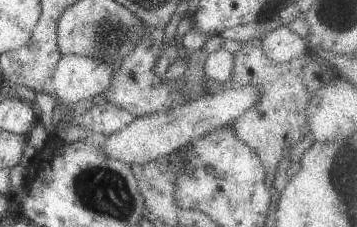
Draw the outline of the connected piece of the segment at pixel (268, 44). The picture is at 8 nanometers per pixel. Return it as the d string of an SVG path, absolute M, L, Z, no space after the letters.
M274 25L261 40L264 54L275 63L287 63L308 53L305 39L288 26Z

